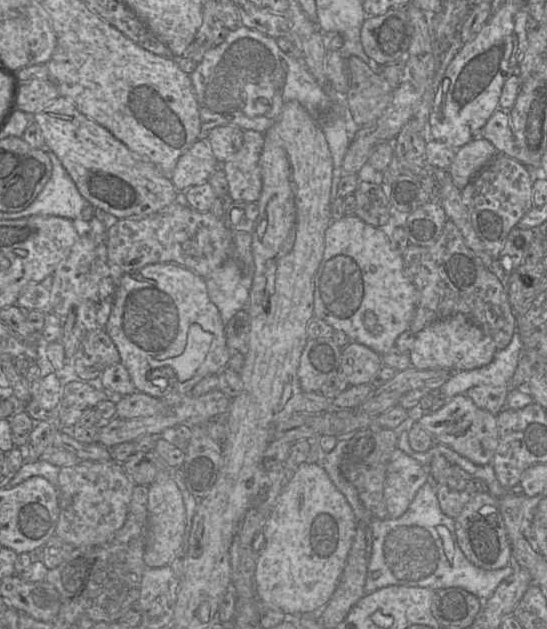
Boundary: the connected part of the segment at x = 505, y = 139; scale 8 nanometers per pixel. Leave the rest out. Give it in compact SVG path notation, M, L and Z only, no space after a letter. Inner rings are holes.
M497 109L481 129L479 137L491 142L498 153L520 162L520 150L510 129L508 111Z

